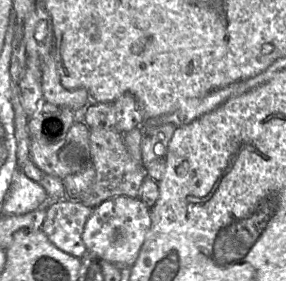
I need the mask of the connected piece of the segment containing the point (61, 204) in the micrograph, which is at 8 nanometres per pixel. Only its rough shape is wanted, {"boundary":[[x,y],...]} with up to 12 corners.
{"boundary":[[67,198],[48,200],[41,231],[81,259],[93,209]]}

